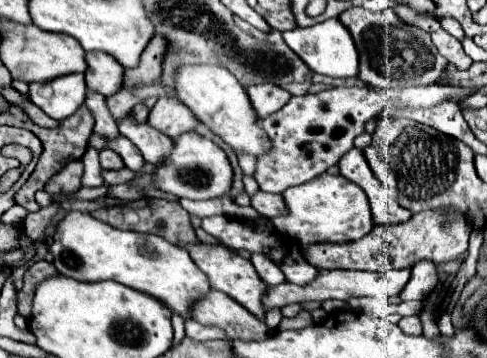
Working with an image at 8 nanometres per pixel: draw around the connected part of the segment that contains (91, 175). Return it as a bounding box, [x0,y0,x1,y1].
[83,146,103,186]

